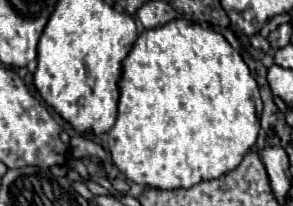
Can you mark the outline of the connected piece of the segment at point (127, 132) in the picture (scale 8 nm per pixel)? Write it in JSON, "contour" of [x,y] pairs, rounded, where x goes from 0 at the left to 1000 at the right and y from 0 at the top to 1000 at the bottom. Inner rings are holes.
{"contour":[[[587,97],[560,126],[491,146],[471,175],[451,252],[437,262],[437,282],[423,291],[423,320],[416,320],[403,583],[382,612],[382,631],[369,641],[369,718],[375,718],[375,748],[382,748],[382,786],[416,845],[430,845],[437,874],[451,874],[478,903],[512,903],[512,913],[539,913],[539,922],[655,913],[683,883],[737,874],[737,864],[765,854],[771,835],[799,825],[826,786],[826,767],[860,728],[860,709],[874,699],[874,670],[881,670],[881,641],[887,641],[887,573],[881,573],[881,524],[874,524],[867,485],[887,485],[881,476],[881,408],[860,379],[860,359],[853,359],[840,301],[826,291],[819,252],[799,243],[758,165],[710,146],[710,136],[689,136],[683,117],[621,117],[621,97]]]}

